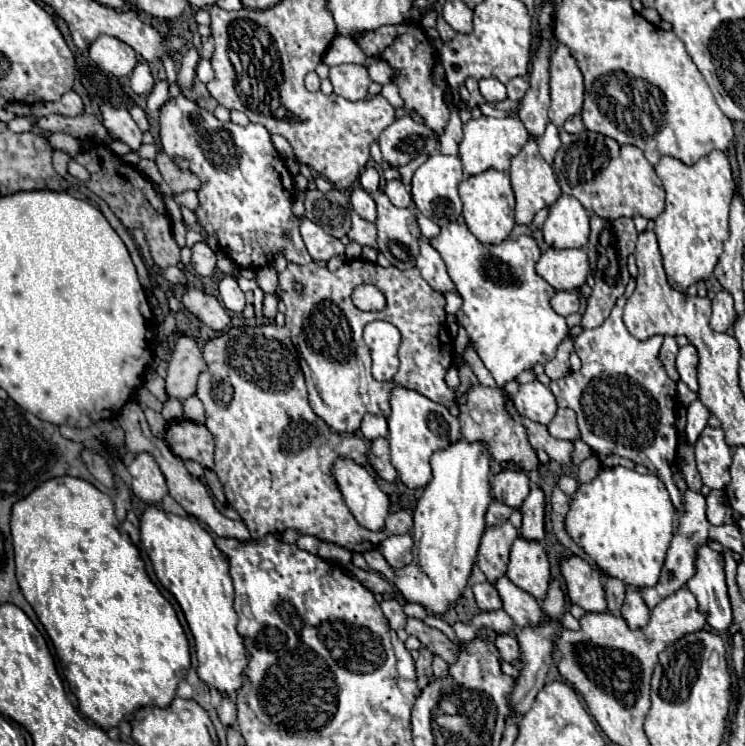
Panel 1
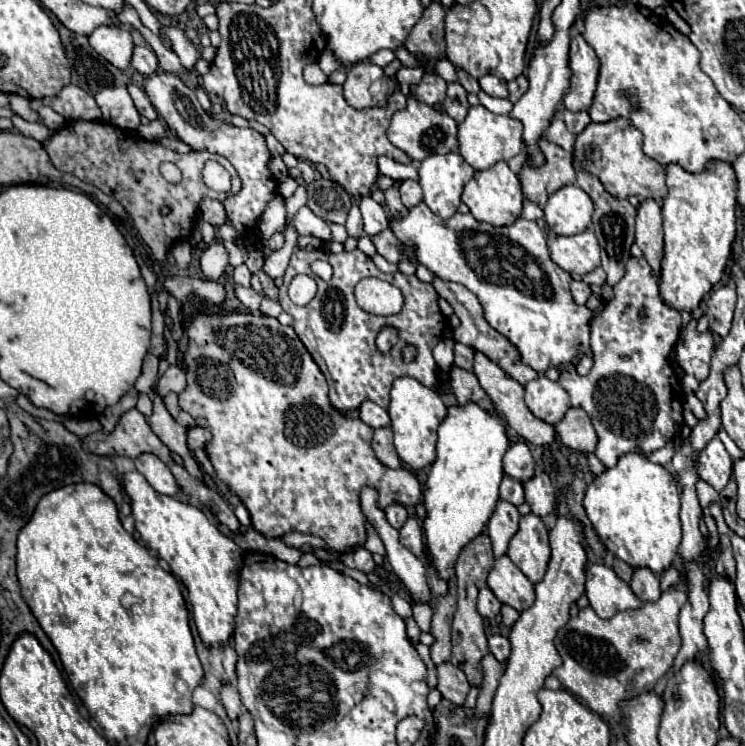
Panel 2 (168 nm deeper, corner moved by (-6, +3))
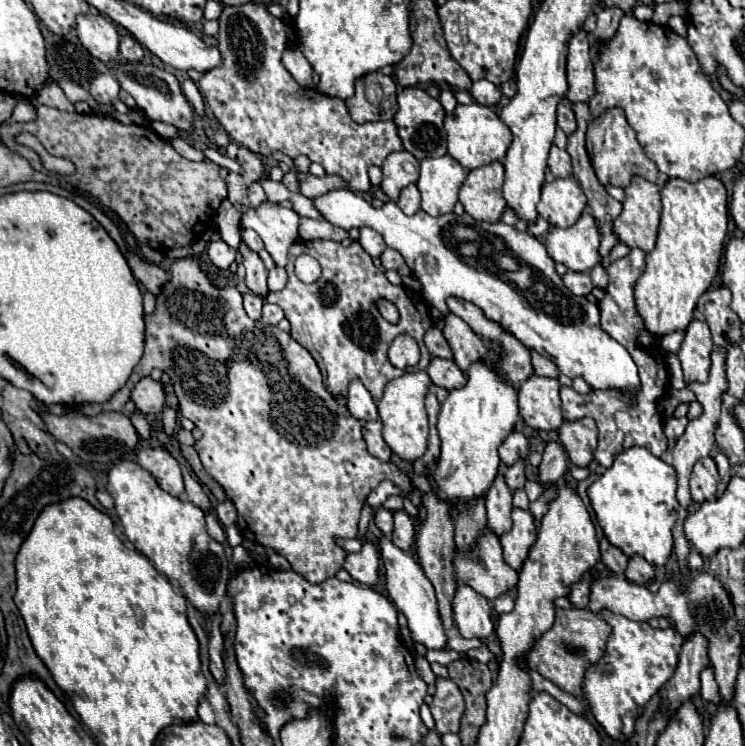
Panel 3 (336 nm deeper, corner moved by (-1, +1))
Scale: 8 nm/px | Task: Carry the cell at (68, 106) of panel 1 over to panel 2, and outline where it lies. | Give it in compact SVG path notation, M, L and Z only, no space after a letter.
M65 85L55 97L45 97L43 103L55 109L59 115L63 115L65 121L75 121L75 119L99 121L101 119L95 99L77 85Z

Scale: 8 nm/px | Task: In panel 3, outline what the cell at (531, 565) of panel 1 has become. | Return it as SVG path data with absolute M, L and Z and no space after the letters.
M514 509L512 511L512 529L510 533L500 537L502 543L502 551L504 551L504 561L520 571L522 563L526 561L526 555L530 553L530 547L534 545L536 539L536 525L534 525L534 517L530 515L530 511L524 509Z

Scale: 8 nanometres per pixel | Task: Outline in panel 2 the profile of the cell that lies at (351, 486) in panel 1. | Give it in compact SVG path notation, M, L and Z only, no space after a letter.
M365 487L361 491L361 509L367 515L369 523L379 533L383 545L385 545L385 559L393 567L393 573L401 579L401 583L409 589L413 603L429 603L431 601L431 589L427 585L427 569L421 559L417 559L409 549L405 549L399 543L399 533L393 529L385 513L377 507L377 491L371 487Z

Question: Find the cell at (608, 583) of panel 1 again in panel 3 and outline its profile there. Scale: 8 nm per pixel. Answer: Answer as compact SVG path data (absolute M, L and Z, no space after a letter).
M612 547L602 553L602 563L618 577L624 577L624 571L626 571L626 565L628 565L628 557L618 549L618 547Z

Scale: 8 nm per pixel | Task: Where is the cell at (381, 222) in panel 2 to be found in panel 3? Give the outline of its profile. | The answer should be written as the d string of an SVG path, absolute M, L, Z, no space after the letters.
M362 227L362 229L360 229L360 239L358 239L358 243L360 243L360 245L366 249L366 253L372 255L372 257L380 257L380 253L386 249L386 243L384 243L382 235L380 235L378 231L370 229L370 227Z

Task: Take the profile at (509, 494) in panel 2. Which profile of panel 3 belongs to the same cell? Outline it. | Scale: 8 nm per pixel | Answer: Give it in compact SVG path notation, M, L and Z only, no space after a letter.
M522 459L522 461L518 461L512 467L502 471L504 473L504 481L506 481L506 485L508 485L508 489L512 493L518 491L518 489L524 489L524 481L526 481L526 471L524 469L526 469L526 461Z

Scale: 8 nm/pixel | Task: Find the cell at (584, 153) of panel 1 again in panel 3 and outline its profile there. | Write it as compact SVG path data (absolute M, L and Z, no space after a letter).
M614 107L614 109L608 109L604 111L600 117L596 117L588 131L586 131L586 151L588 151L588 157L590 157L590 163L600 179L602 185L614 185L614 187L628 187L632 177L638 175L638 177L644 177L648 179L650 183L656 183L658 181L658 167L654 161L650 161L638 139L636 139L636 131L628 125L626 121L626 115L620 107Z

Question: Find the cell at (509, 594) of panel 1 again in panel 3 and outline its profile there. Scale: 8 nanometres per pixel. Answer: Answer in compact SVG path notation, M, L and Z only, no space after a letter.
M486 529L484 537L478 541L478 547L474 547L470 553L466 553L466 555L456 553L454 555L454 567L456 567L458 579L462 583L470 585L476 593L480 593L482 597L486 597L488 601L498 599L500 595L516 589L516 585L518 585L518 573L504 561L504 557L502 557L502 545L500 545L498 537L490 529Z

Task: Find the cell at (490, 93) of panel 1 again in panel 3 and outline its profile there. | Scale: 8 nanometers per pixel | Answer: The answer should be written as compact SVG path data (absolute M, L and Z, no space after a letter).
M480 79L480 81L472 83L470 95L474 97L476 103L480 103L480 105L488 105L488 107L494 107L494 105L500 101L502 91L500 91L500 87L496 87L494 83L490 83L490 81L486 81L486 79Z

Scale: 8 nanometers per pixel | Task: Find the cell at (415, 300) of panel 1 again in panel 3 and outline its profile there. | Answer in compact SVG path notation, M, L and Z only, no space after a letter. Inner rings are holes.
M304 241L302 245L294 245L290 251L286 271L286 289L278 293L268 293L266 299L284 309L284 315L292 325L290 335L298 339L304 349L308 349L321 371L327 390L334 397L346 397L348 385L354 379L360 379L362 385L372 393L372 397L380 401L386 383L404 373L388 361L388 347L392 339L400 333L408 333L410 337L414 337L422 351L422 361L416 367L412 367L412 371L422 371L428 367L432 355L424 345L424 335L428 329L434 327L434 321L426 301L420 293L404 285L392 285L384 277L384 273L374 267L370 255L362 251L362 245L358 241L354 241L348 247L342 247L334 241ZM300 251L316 257L322 265L320 281L306 285L296 277L294 255ZM380 297L386 297L398 307L400 321L396 325L384 321L376 305L372 303L372 299ZM314 345L318 347L318 351L314 349Z

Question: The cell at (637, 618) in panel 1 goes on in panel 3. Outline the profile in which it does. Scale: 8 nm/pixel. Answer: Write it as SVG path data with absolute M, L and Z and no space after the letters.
M638 555L630 557L628 567L626 567L626 579L638 585L648 585L654 579L654 567Z

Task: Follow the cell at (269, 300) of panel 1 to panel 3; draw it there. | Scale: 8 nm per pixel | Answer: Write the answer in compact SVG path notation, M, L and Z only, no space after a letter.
M244 243L240 245L240 253L244 255L244 267L246 267L246 285L252 293L260 295L260 297L266 297L268 295L268 285L266 285L266 275L268 275L268 269L264 267L262 259L252 253Z

